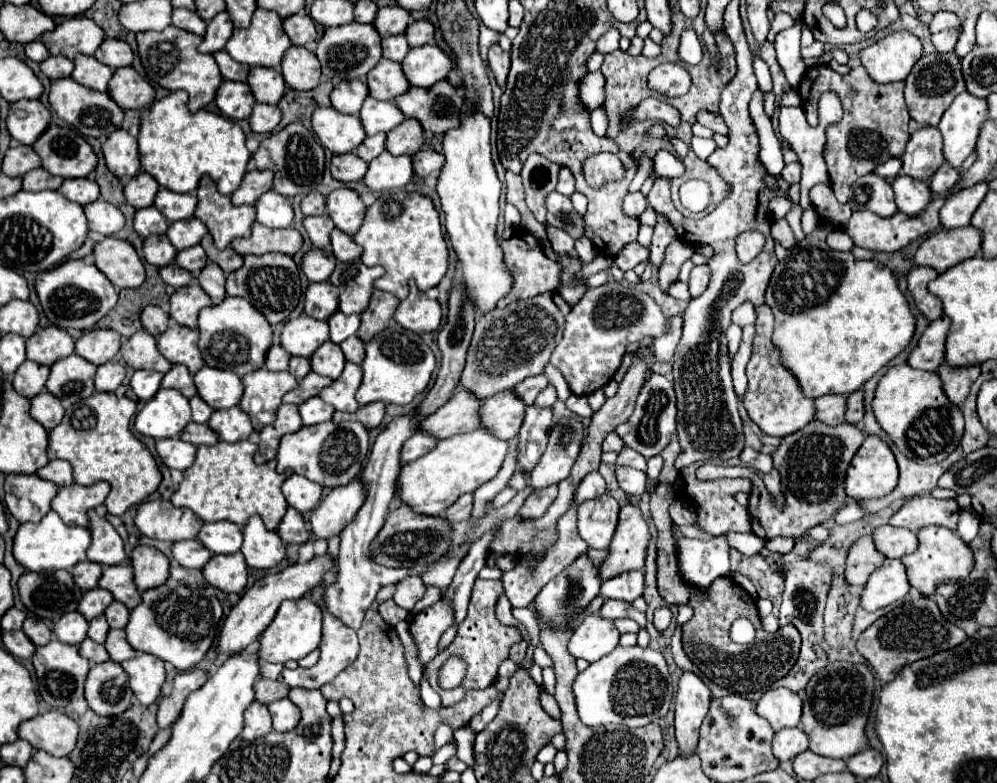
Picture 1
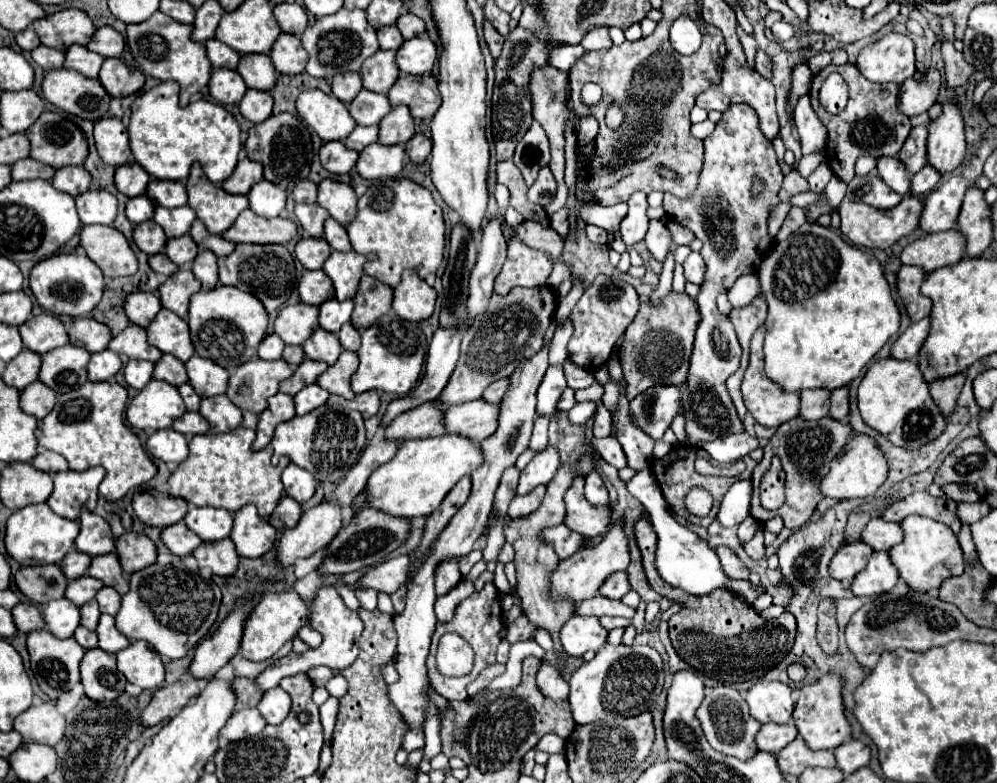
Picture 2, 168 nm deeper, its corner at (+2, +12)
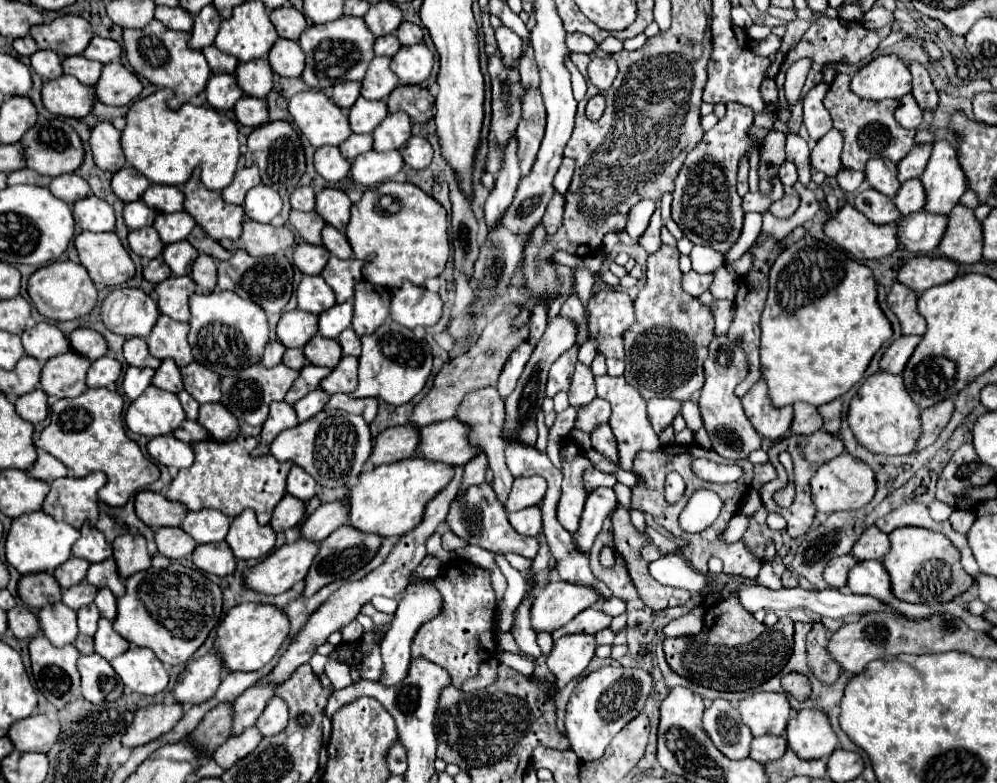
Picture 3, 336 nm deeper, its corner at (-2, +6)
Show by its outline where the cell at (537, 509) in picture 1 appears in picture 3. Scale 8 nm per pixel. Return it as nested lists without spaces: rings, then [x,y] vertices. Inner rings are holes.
[[[533,505],[529,509],[521,509],[521,511],[515,511],[515,513],[509,513],[509,523],[521,535],[539,535],[541,529],[543,529],[541,509],[537,505]]]

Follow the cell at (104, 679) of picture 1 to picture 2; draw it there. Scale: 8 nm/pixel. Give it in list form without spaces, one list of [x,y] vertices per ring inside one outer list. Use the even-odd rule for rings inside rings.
[[[89,649],[81,659],[81,683],[93,701],[111,701],[125,691],[127,679],[115,665],[115,655],[103,649]]]

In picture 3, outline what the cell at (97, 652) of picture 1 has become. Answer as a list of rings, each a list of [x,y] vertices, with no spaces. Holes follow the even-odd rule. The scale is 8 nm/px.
[[[79,635],[75,639],[75,647],[79,649],[81,655],[91,655],[95,651],[95,643],[93,643],[93,637],[87,637],[87,635]]]

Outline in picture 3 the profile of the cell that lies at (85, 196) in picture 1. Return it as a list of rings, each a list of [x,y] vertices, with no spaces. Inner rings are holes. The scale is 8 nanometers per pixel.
[[[67,173],[67,175],[55,177],[53,183],[49,185],[49,189],[55,197],[63,199],[69,205],[73,205],[79,199],[85,199],[89,195],[89,183],[85,183],[85,179],[79,177],[77,173]]]

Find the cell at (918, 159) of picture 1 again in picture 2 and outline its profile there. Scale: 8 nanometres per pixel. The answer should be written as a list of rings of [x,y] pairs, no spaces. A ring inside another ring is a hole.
[[[925,125],[913,127],[905,145],[901,147],[901,151],[897,155],[903,161],[909,175],[915,175],[917,171],[921,171],[927,165],[925,143],[927,143],[927,127]]]

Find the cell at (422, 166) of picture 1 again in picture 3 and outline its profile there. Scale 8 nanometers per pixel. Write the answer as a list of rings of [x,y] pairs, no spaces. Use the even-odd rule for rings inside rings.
[[[411,137],[409,143],[405,143],[405,147],[401,147],[399,151],[405,165],[409,165],[411,169],[425,169],[431,165],[433,147],[425,137]]]

